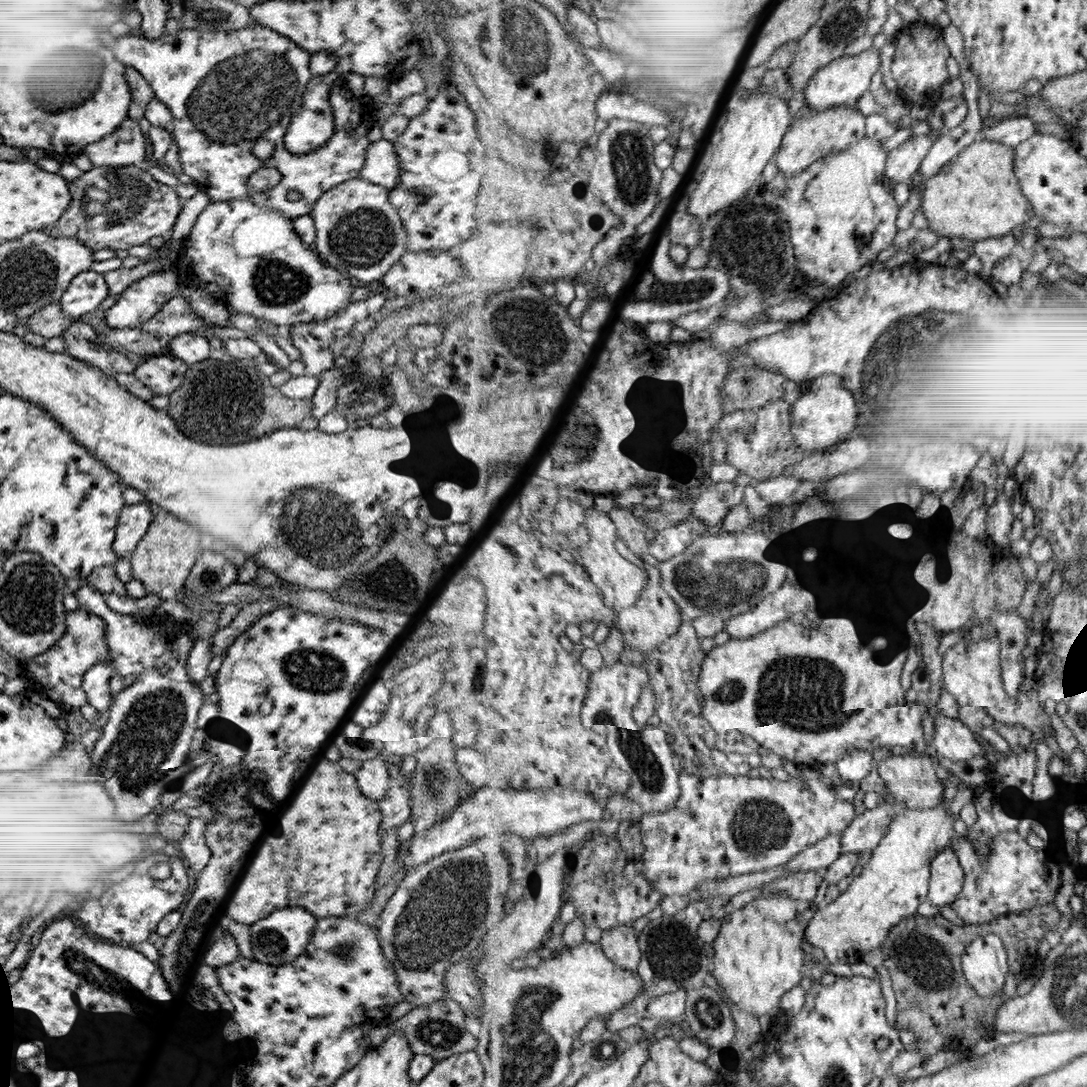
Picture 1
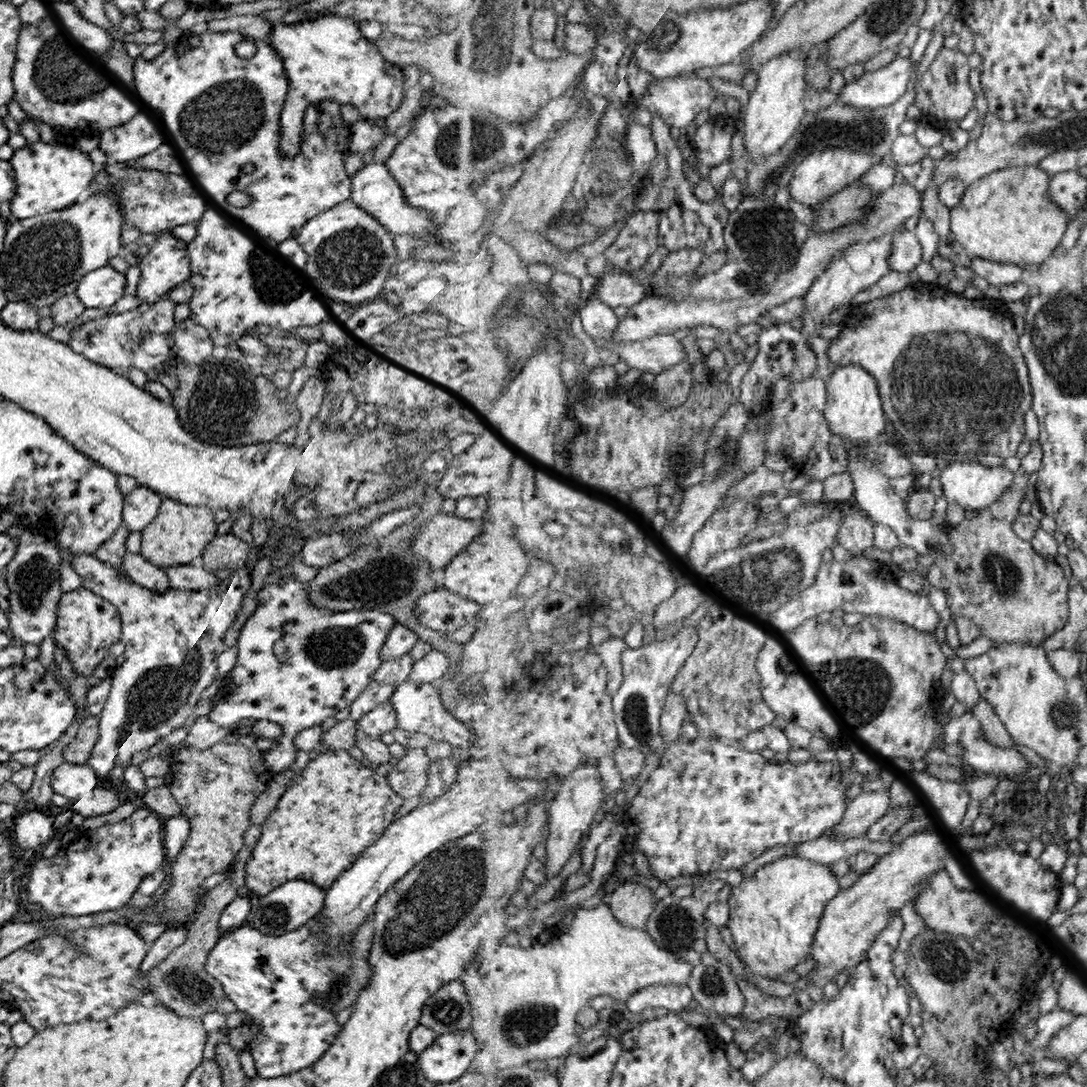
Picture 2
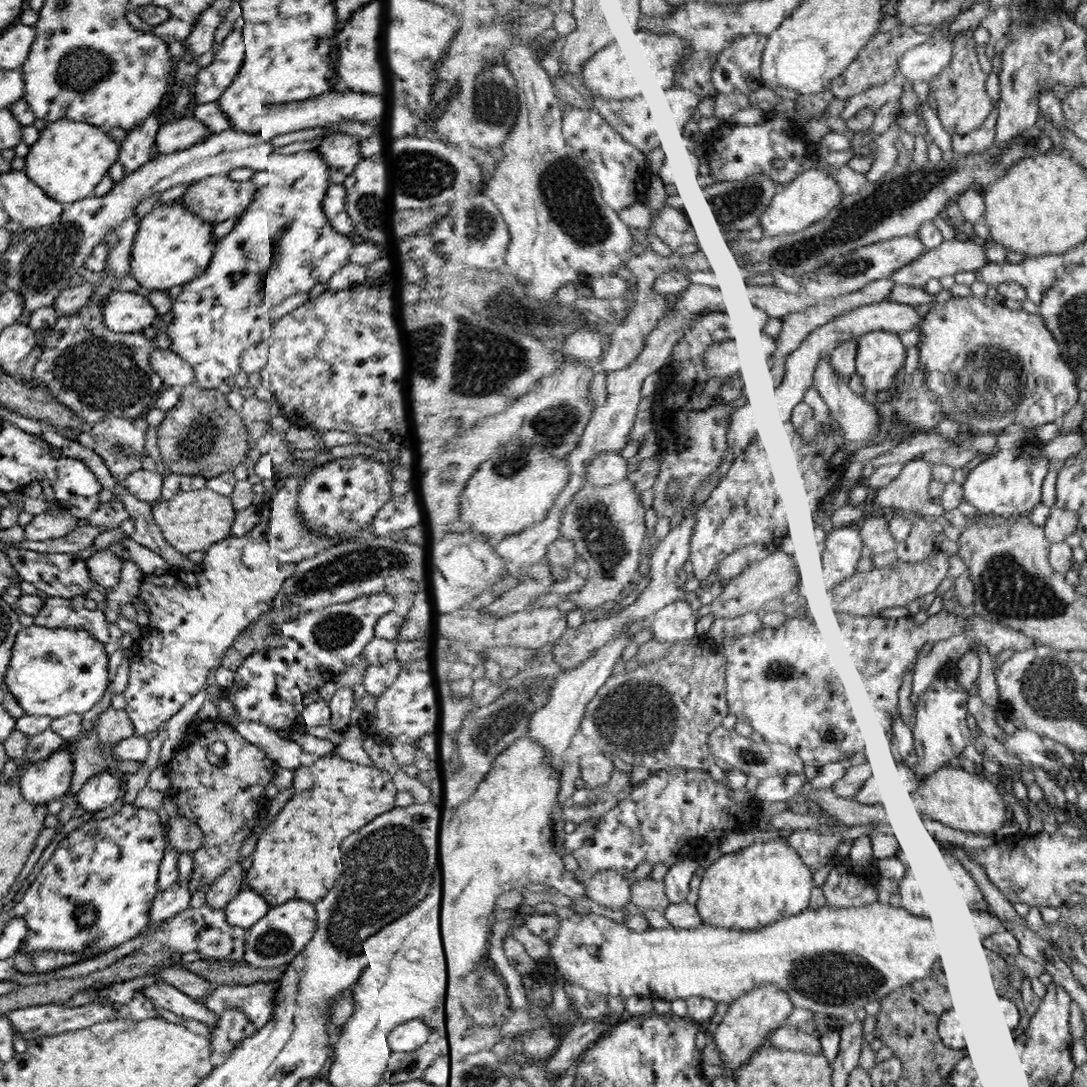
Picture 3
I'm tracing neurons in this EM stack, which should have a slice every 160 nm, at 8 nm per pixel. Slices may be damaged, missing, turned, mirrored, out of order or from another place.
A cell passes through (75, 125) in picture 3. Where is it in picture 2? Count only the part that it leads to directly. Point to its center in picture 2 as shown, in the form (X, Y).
(49, 177)

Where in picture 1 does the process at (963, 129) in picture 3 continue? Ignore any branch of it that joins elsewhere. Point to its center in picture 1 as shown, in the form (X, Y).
(921, 64)

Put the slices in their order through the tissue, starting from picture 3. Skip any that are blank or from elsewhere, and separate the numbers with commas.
3, 2, 1

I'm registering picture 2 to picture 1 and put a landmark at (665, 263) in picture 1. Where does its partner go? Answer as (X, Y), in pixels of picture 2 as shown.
(694, 258)

